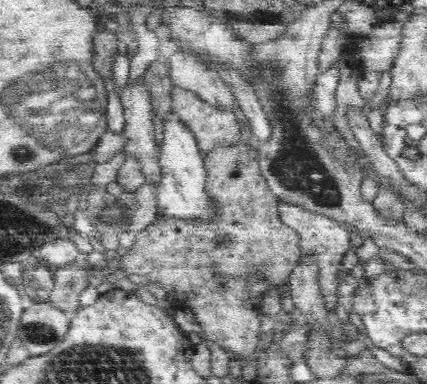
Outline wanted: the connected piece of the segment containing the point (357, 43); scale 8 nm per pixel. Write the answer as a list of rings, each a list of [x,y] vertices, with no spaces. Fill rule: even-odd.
[[[395,19],[382,20],[364,37],[348,35],[350,42],[346,43],[343,56],[351,62],[351,68],[361,73],[389,70],[400,49],[403,23]]]

